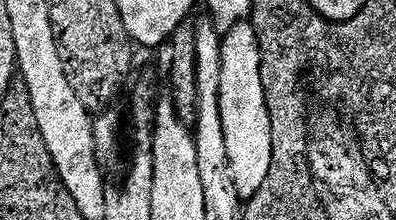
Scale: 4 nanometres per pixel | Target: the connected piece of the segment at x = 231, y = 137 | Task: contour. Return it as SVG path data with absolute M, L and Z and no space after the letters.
M249 22L233 26L222 33L221 39L221 126L225 126L225 147L229 150L229 166L233 166L233 182L237 185L239 199L246 202L255 197L257 190L261 190L265 178L269 178L269 166L273 166L271 123L265 102L265 86L261 86L261 50L257 34Z

